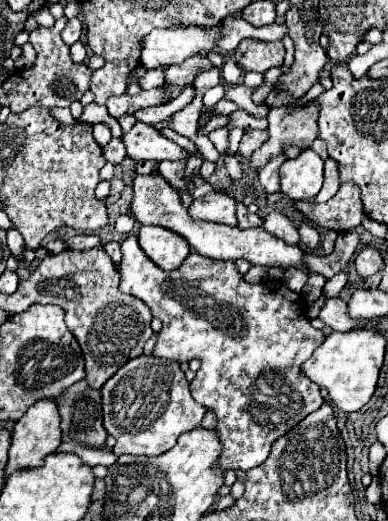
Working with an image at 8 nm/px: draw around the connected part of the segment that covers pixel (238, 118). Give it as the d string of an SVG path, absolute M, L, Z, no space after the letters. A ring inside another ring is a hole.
M237 110L231 114L231 124L229 128L233 126L241 126L245 130L251 130L251 128L259 128L259 130L265 130L267 128L267 118L257 118L245 110Z

